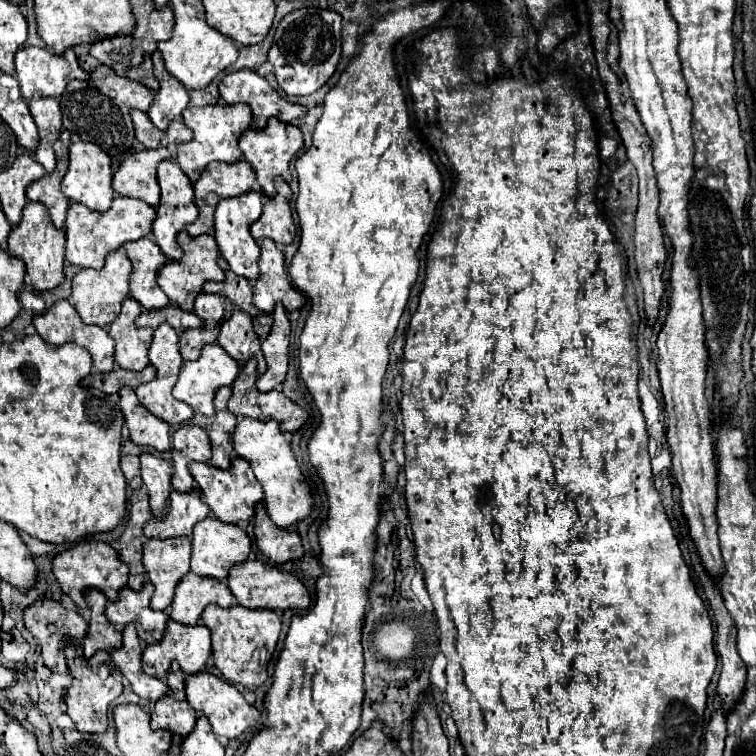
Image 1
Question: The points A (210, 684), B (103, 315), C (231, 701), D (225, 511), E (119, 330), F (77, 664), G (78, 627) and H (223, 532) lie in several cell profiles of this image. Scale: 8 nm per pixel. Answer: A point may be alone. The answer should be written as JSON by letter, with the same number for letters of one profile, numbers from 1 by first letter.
{"A":1,"B":2,"C":1,"D":3,"E":4,"F":5,"G":6,"H":7}

